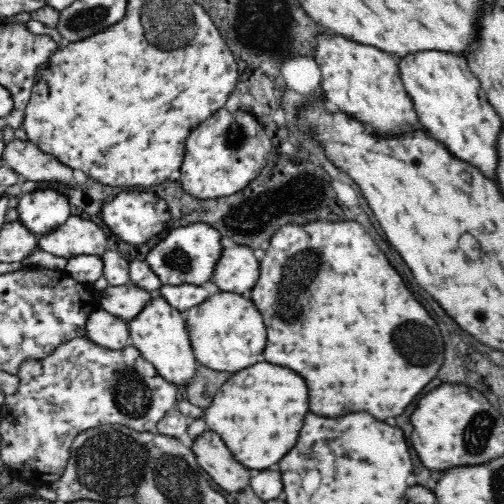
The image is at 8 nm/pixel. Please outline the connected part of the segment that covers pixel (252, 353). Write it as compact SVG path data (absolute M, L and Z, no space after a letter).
M221 291L184 312L186 326L200 365L216 370L242 370L258 360L266 348L266 324L254 302L237 292Z

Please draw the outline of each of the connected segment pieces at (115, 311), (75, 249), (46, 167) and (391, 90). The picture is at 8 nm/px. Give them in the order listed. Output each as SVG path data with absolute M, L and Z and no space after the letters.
M134 284L108 286L100 291L99 301L104 310L127 322L139 315L153 299L154 292Z
M70 215L53 233L42 235L39 246L56 257L70 260L82 255L103 255L108 250L106 240L106 232L98 224Z
M14 139L7 144L5 161L22 178L30 182L48 182L64 184L68 188L80 188L74 172L59 163L54 156L43 153L34 144Z
M321 27L314 34L314 40L311 51L320 67L321 91L334 108L354 114L354 117L358 117L378 133L394 134L400 130L422 128L412 99L404 88L399 66L392 64L388 52L337 32L324 34Z

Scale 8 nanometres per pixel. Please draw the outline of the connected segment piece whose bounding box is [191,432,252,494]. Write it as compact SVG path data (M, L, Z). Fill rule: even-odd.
M204 432L192 442L191 447L196 453L198 464L223 489L235 494L251 486L250 468L234 460L232 452L216 432Z

